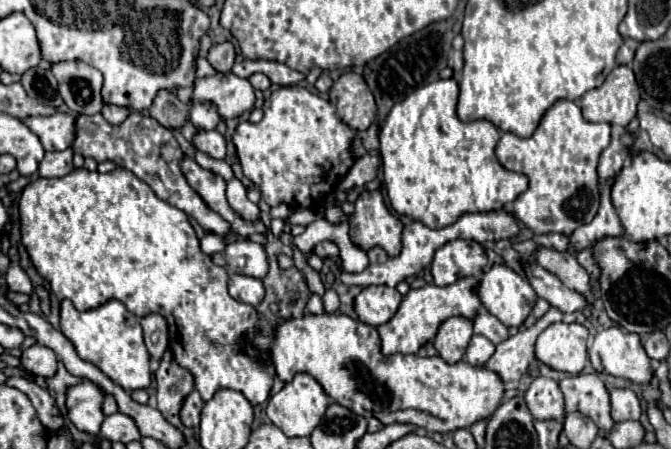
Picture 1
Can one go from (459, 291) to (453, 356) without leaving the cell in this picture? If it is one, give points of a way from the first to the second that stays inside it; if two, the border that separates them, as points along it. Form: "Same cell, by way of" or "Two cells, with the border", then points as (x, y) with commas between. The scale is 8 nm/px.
Two cells, with the border (433, 341), (440, 326), (448, 318), (463, 316), (473, 321)

